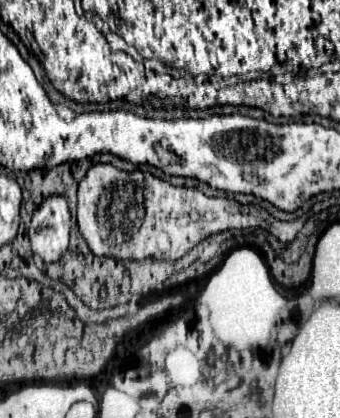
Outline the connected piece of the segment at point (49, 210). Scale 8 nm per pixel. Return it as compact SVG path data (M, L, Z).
M49 196L35 210L29 240L33 254L41 262L57 262L67 246L71 236L71 212L67 200L61 196Z

